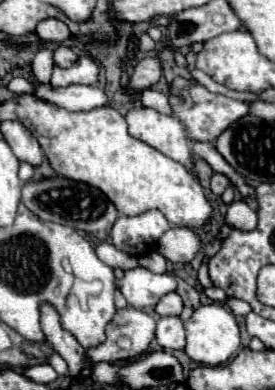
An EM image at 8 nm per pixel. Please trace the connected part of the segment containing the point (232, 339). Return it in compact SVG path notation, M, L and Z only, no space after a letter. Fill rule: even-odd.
M202 305L186 321L186 355L202 365L222 365L226 363L240 347L240 331L234 321L234 315L224 305Z

